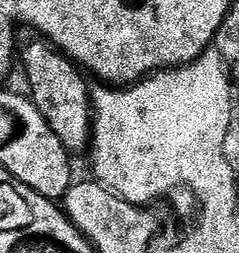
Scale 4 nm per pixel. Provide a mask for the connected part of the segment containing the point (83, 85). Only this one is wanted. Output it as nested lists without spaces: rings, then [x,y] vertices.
[[[32,39],[36,40],[25,48],[23,45],[18,52],[19,63],[20,60],[24,63],[24,76],[28,79],[27,95],[69,154],[87,153],[92,142],[92,94],[90,84],[84,81],[85,73],[48,40]]]

